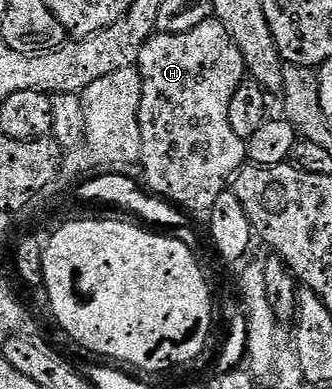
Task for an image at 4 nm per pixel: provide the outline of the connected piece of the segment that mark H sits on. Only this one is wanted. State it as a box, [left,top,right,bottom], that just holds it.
[135,18,247,213]

